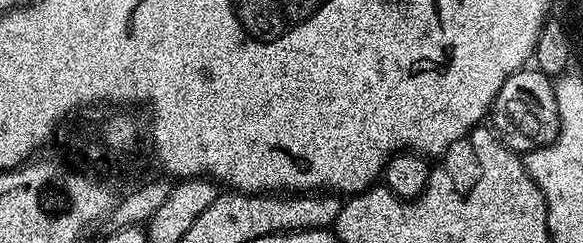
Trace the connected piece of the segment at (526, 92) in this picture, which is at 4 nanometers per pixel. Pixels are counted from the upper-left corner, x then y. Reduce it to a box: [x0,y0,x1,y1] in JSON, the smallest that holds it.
[490,69,560,153]

